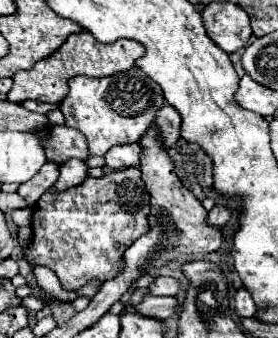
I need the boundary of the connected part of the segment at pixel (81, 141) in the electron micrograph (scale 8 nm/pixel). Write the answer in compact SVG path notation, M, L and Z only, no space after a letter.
M51 125L51 129L47 131L47 137L39 137L39 139L45 147L49 161L65 163L71 157L77 157L83 161L89 159L87 139L77 129L71 129L67 125L63 125L63 127Z

